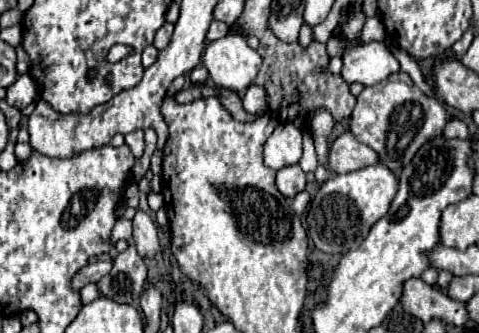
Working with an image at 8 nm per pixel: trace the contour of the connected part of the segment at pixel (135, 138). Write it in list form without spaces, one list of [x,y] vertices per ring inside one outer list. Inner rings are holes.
[[[135,130],[135,132],[129,132],[125,136],[125,144],[131,148],[131,152],[135,156],[141,156],[143,154],[143,132],[141,130]]]

